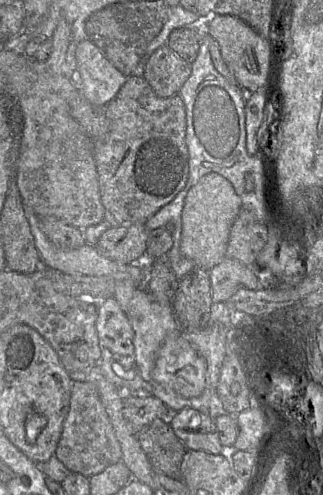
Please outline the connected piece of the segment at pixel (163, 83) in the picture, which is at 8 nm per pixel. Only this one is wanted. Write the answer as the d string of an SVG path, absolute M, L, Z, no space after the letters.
M166 45L157 48L142 67L142 77L162 98L178 94L190 73L191 63Z

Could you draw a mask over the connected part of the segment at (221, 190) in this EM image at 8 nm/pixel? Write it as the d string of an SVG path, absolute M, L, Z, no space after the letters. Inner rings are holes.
M214 172L203 176L189 190L185 199L182 211L181 254L192 260L196 268L209 272L226 257L230 231L241 209L241 199L229 180Z

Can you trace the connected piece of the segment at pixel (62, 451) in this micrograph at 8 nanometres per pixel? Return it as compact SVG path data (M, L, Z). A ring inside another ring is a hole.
M74 381L69 412L54 456L71 472L87 477L99 474L106 467L121 461L121 445L93 383Z

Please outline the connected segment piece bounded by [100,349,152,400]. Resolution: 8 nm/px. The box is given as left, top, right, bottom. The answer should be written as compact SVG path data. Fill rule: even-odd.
M101 349L100 365L107 380L122 391L122 400L127 396L148 396L152 394L150 382L144 380L137 368L125 369L113 360L108 350Z

